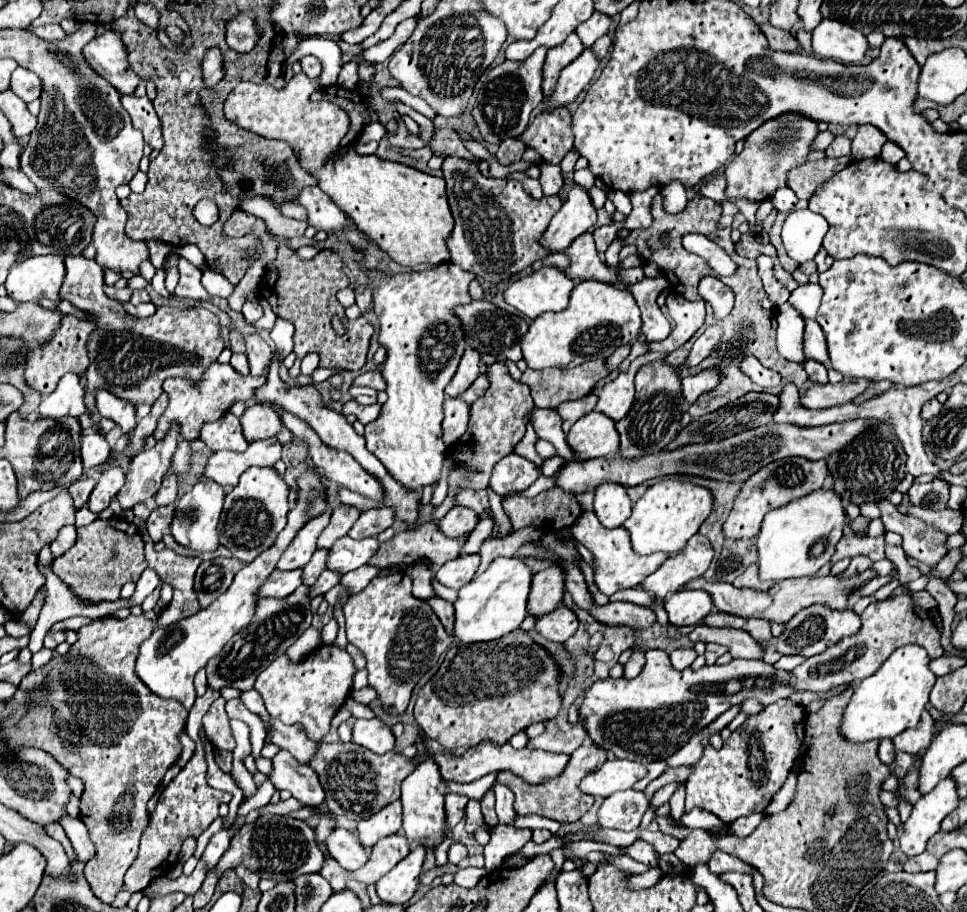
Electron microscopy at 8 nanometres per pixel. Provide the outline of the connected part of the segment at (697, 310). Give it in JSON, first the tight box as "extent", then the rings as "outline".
{"extent":[647,293,706,353],"outline":[[[671,293],[667,297],[667,309],[669,315],[673,315],[675,329],[671,335],[659,343],[647,343],[649,351],[659,351],[659,353],[671,353],[677,347],[681,347],[685,341],[704,324],[706,316],[706,303],[703,300],[687,301],[683,295]]]}

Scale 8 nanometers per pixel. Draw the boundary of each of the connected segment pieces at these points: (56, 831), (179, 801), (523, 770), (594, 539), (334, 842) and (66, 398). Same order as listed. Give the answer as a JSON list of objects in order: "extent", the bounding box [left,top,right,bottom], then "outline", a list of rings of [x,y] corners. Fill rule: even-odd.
[{"extent":[45,823,75,859],"outline":[[[55,823],[55,827],[45,827],[45,831],[49,831],[51,837],[55,837],[55,839],[59,839],[59,843],[63,843],[69,859],[75,859],[75,851],[73,851],[73,847],[71,847],[71,843],[69,843],[69,839],[67,839],[67,835],[65,835],[65,831],[63,831],[61,825]]]},{"extent":[123,687,231,893],"outline":[[[207,687],[207,693],[203,697],[197,697],[193,709],[189,711],[187,717],[187,733],[189,737],[197,743],[197,749],[193,753],[193,757],[189,759],[189,763],[177,773],[177,777],[163,789],[159,803],[155,807],[155,811],[151,813],[149,825],[141,837],[141,849],[137,859],[133,861],[133,865],[129,867],[129,871],[125,873],[125,885],[123,889],[129,889],[131,893],[135,891],[143,891],[151,879],[165,875],[169,869],[175,867],[177,863],[177,855],[179,855],[179,847],[187,837],[199,837],[217,817],[219,817],[219,805],[221,803],[229,803],[231,801],[231,793],[227,791],[219,791],[209,787],[205,775],[207,775],[207,759],[205,759],[205,745],[199,737],[201,731],[201,719],[207,713],[209,705],[219,699],[221,693],[217,689]]]},{"extent":[433,741,569,783],"outline":[[[481,741],[479,745],[471,747],[465,751],[465,755],[461,757],[455,757],[455,755],[433,755],[433,759],[439,763],[439,769],[441,769],[441,775],[443,779],[451,779],[451,781],[457,781],[457,783],[471,783],[471,781],[477,781],[489,773],[495,773],[495,771],[511,771],[513,775],[525,779],[527,783],[545,783],[549,779],[555,779],[559,777],[567,763],[569,763],[569,755],[563,755],[563,753],[551,753],[551,751],[541,751],[541,749],[529,749],[529,747],[523,747],[523,749],[513,749],[511,743],[505,743],[505,745],[495,745],[491,741]]]},{"extent":[571,513,669,595],"outline":[[[583,513],[581,521],[575,521],[575,525],[571,527],[571,533],[579,543],[583,543],[593,553],[593,557],[595,557],[595,583],[605,595],[613,595],[619,589],[637,587],[647,575],[657,571],[659,565],[669,557],[663,553],[651,553],[651,555],[635,553],[625,527],[615,527],[615,529],[607,531],[607,527],[603,527],[593,513]]]},{"extent":[327,827,367,871],"outline":[[[335,827],[329,835],[327,849],[337,859],[337,863],[349,871],[363,867],[367,861],[367,849],[347,829],[341,827]]]},{"extent":[39,373,85,419],"outline":[[[77,373],[63,375],[57,389],[39,405],[39,415],[51,419],[61,419],[65,415],[81,417],[85,413],[85,387],[81,381],[83,377]]]}]

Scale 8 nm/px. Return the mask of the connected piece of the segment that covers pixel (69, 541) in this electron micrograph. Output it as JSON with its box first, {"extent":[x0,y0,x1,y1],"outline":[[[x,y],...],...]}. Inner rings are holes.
{"extent":[51,525,75,557],"outline":[[[65,525],[61,527],[59,535],[55,537],[55,541],[51,543],[51,553],[53,557],[61,557],[65,551],[69,551],[75,545],[75,525]]]}

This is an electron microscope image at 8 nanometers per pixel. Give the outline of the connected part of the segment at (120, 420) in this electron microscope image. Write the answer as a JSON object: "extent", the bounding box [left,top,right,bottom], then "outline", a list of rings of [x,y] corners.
{"extent":[95,391,137,433],"outline":[[[99,391],[95,395],[97,399],[97,411],[103,415],[103,417],[109,417],[111,421],[115,421],[123,433],[131,433],[137,425],[137,417],[135,417],[135,405],[133,403],[127,403],[107,391]]]}

